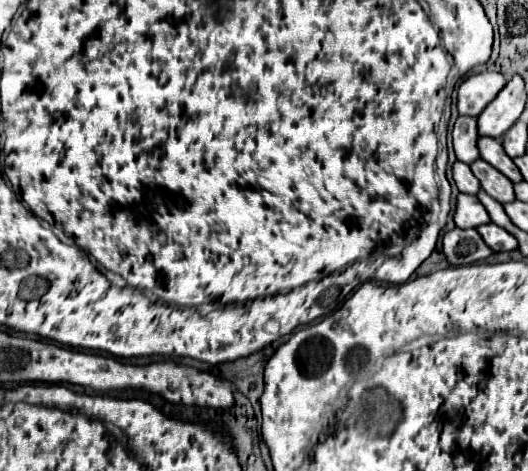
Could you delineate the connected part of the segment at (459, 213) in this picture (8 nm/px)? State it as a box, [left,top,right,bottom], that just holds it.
[453,194,491,228]

